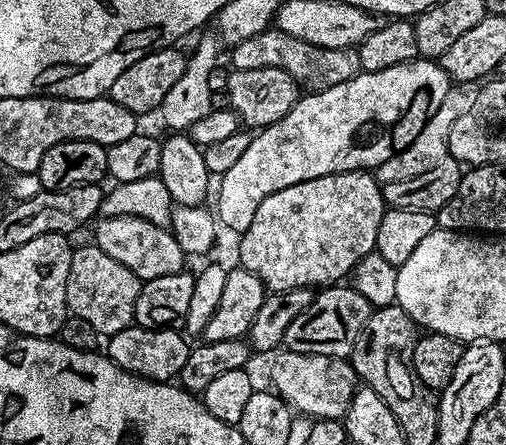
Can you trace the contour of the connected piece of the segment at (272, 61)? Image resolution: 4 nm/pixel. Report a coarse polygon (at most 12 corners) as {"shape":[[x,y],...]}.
{"shape":[[277,27],[229,52],[234,69],[276,67],[312,93],[362,72],[357,48]]}

